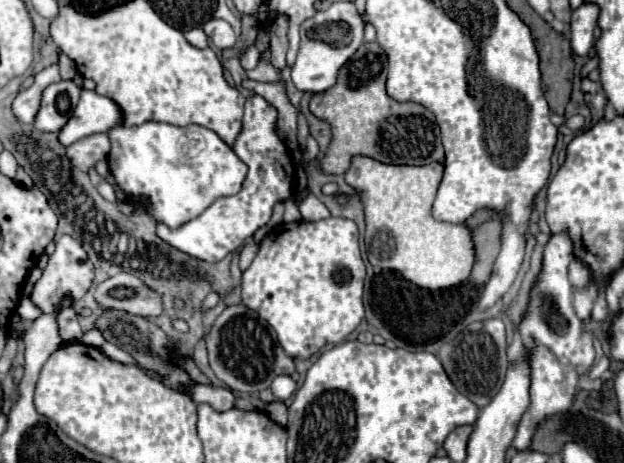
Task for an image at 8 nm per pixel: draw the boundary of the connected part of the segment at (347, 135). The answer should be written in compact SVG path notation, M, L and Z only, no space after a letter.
M362 43L358 51L350 57L350 61L340 69L336 85L330 89L312 95L310 111L328 121L334 129L334 139L330 143L330 149L322 161L322 169L328 173L344 173L350 167L352 157L356 155L368 155L372 159L378 159L382 163L392 165L428 165L434 161L444 159L444 149L440 141L440 129L436 123L436 117L432 111L422 107L420 103L398 103L392 101L386 93L386 71L388 71L388 59L382 47L374 43Z

